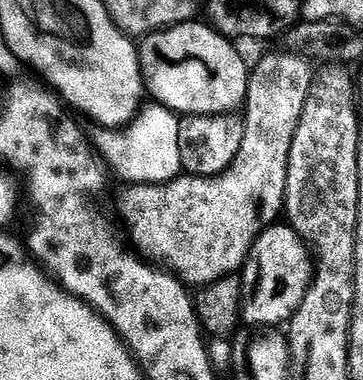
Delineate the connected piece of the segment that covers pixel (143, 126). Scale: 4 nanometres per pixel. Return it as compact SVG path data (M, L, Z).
M157 103L147 104L123 129L95 128L91 140L100 158L130 185L152 186L168 183L183 172L181 161L181 120L173 111Z

